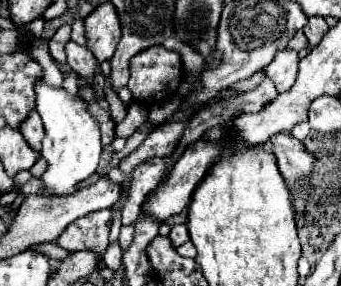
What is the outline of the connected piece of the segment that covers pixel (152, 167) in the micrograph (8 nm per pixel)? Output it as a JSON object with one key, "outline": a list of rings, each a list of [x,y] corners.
{"outline":[[[153,158],[153,160],[146,160],[144,164],[136,166],[130,172],[130,192],[128,192],[128,200],[122,206],[122,224],[134,224],[136,222],[146,196],[160,182],[164,166],[168,166],[168,158],[166,160]]]}

